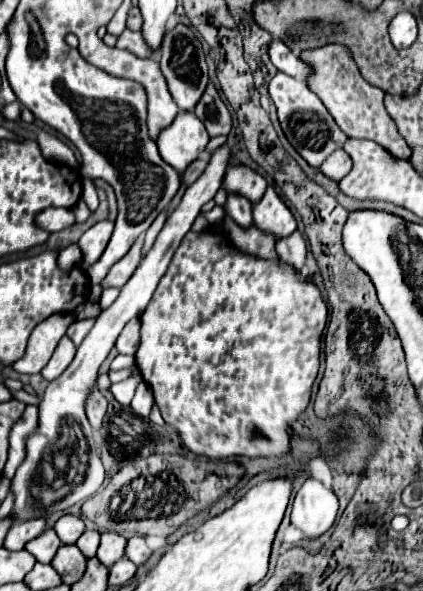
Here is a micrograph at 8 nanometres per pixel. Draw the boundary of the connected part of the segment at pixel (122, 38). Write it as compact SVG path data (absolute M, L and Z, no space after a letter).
M124 30L124 32L118 36L116 48L128 50L128 52L136 54L138 58L150 58L150 56L152 56L152 52L148 52L148 48L146 48L144 38L140 36L140 32L132 32L132 30Z

